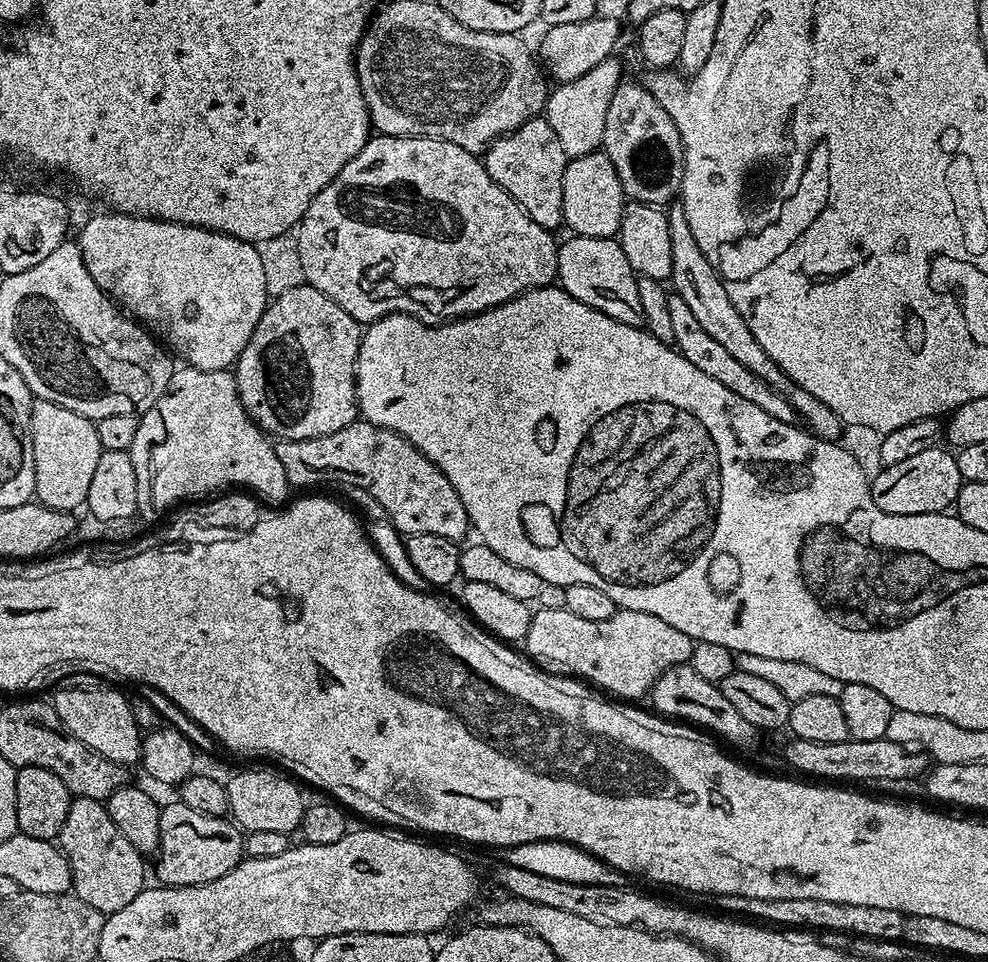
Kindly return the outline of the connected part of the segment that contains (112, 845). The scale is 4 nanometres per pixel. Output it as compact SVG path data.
M75 797L66 814L66 822L62 826L58 837L58 847L68 859L70 874L72 875L71 891L82 902L94 906L94 910L111 914L122 910L122 906L127 906L129 902L134 902L138 894L146 887L144 880L144 860L145 857L134 846L130 846L130 841L126 839L126 834L114 826L114 818L110 818L107 807L101 801L94 798Z

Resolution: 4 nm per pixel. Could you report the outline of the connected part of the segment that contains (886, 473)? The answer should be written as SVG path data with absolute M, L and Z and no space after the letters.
M943 447L930 448L902 462L881 467L880 473L876 477L873 475L870 480L874 506L886 514L905 518L910 514L948 512L956 503L962 481L955 455Z

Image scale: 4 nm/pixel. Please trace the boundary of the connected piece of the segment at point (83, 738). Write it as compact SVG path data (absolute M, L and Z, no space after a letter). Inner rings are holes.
M60 688L50 697L52 709L78 742L90 746L115 764L135 765L140 758L142 733L134 722L129 697L112 688Z

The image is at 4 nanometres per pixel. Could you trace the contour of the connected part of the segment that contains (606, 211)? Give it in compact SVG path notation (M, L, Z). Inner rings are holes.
M603 150L569 159L566 174L562 178L562 206L564 224L572 227L571 231L575 235L594 238L615 237L624 217L625 203L622 182L618 182L618 170L614 170L614 162L610 162Z

